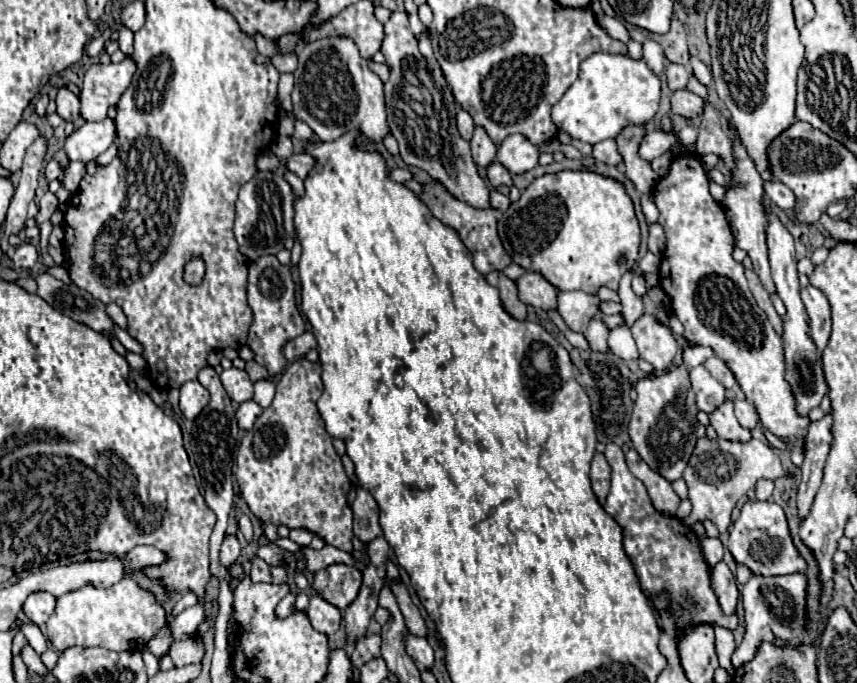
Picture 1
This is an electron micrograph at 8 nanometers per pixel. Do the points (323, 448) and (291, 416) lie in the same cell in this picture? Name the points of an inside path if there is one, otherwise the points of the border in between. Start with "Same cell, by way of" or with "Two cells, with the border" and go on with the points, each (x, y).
Same cell, by way of (321, 445), (301, 435)

